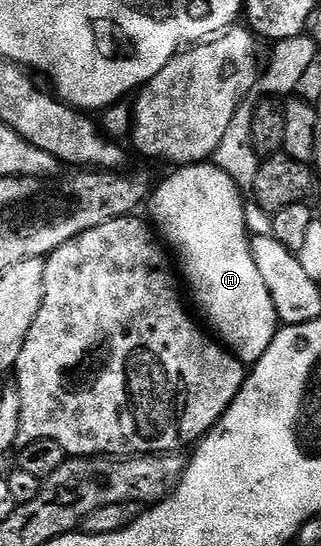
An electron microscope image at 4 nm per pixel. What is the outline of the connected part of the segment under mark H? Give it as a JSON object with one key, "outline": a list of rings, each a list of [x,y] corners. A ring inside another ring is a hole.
{"outline":[[[216,163],[186,165],[172,172],[176,173],[170,174],[157,189],[155,186],[151,194],[151,224],[170,249],[172,244],[171,252],[180,256],[180,265],[184,268],[183,284],[184,281],[188,284],[188,293],[193,301],[191,304],[194,309],[196,304],[195,312],[202,321],[204,316],[203,324],[209,330],[213,329],[211,332],[232,356],[237,357],[244,366],[251,367],[258,359],[262,359],[262,355],[266,355],[270,343],[276,338],[278,318],[270,291],[266,291],[266,283],[262,283],[262,275],[258,275],[258,267],[254,263],[248,221],[244,218],[244,201],[240,198],[243,197],[242,191],[234,179],[230,179],[228,172]]]}

